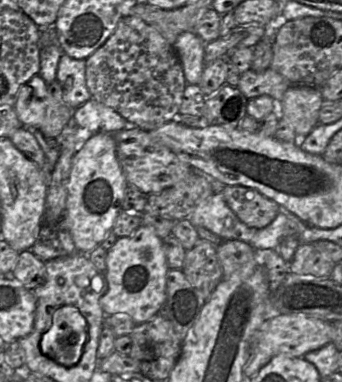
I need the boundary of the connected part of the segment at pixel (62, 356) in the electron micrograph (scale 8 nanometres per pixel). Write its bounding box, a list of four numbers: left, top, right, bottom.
[41,305,88,365]

